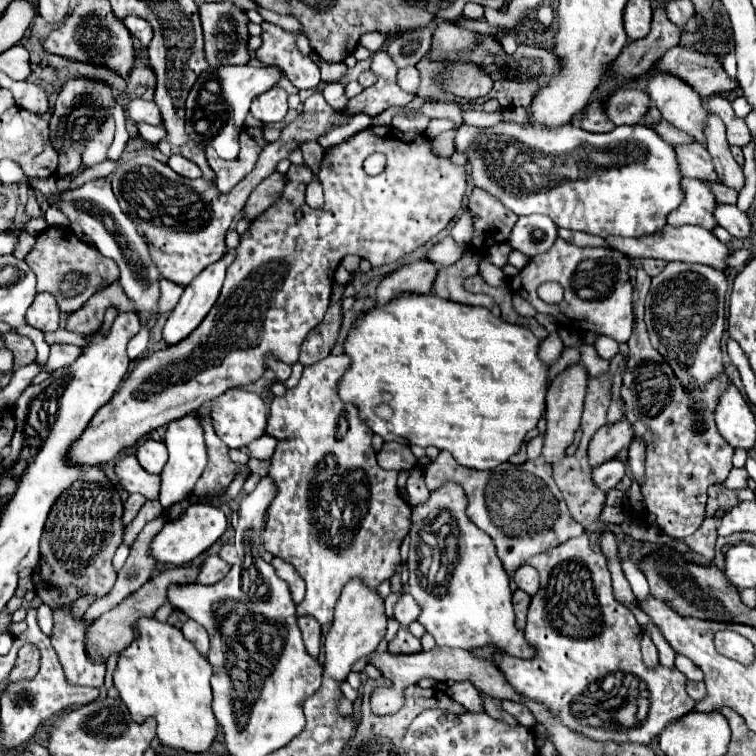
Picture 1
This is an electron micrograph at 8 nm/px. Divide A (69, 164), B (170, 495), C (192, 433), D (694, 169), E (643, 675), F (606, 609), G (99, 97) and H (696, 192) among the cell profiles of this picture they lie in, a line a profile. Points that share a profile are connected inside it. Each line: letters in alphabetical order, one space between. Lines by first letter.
A G
B C
D
E F
H

